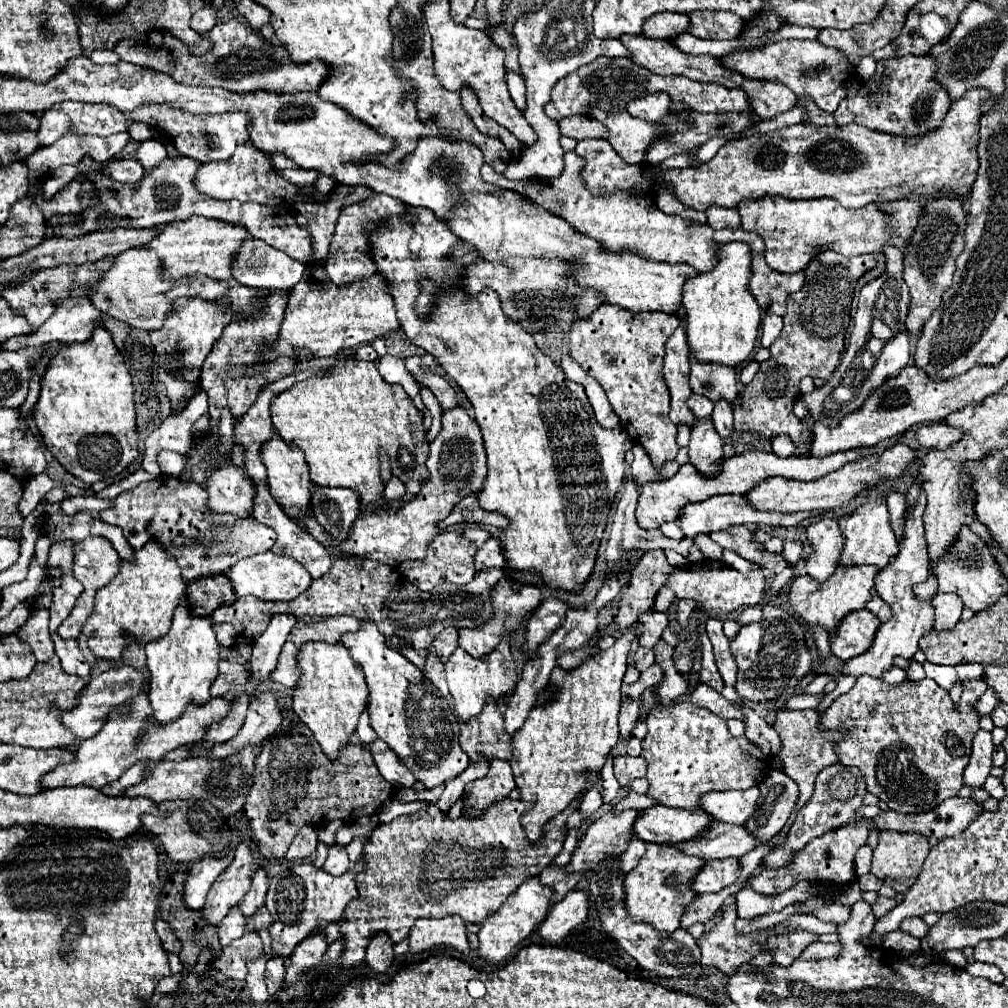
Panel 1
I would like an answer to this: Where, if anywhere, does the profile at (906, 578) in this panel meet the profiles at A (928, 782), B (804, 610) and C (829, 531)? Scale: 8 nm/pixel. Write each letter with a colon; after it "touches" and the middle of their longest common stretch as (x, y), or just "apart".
A: touches (870, 676)
B: touches (874, 578)
C: apart

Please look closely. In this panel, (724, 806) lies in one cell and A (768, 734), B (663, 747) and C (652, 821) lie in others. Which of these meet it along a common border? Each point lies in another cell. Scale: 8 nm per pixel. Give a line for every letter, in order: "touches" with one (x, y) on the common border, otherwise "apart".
A: apart
B: touches (722, 790)
C: touches (708, 814)

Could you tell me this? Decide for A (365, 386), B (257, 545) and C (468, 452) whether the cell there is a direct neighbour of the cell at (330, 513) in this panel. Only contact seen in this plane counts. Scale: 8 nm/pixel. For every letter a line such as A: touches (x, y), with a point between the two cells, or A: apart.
A: touches (346, 488)
B: apart
C: touches (327, 532)

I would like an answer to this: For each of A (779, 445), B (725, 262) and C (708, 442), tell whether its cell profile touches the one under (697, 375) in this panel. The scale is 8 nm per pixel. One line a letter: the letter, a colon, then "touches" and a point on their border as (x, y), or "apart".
A: apart
B: touches (714, 363)
C: apart

